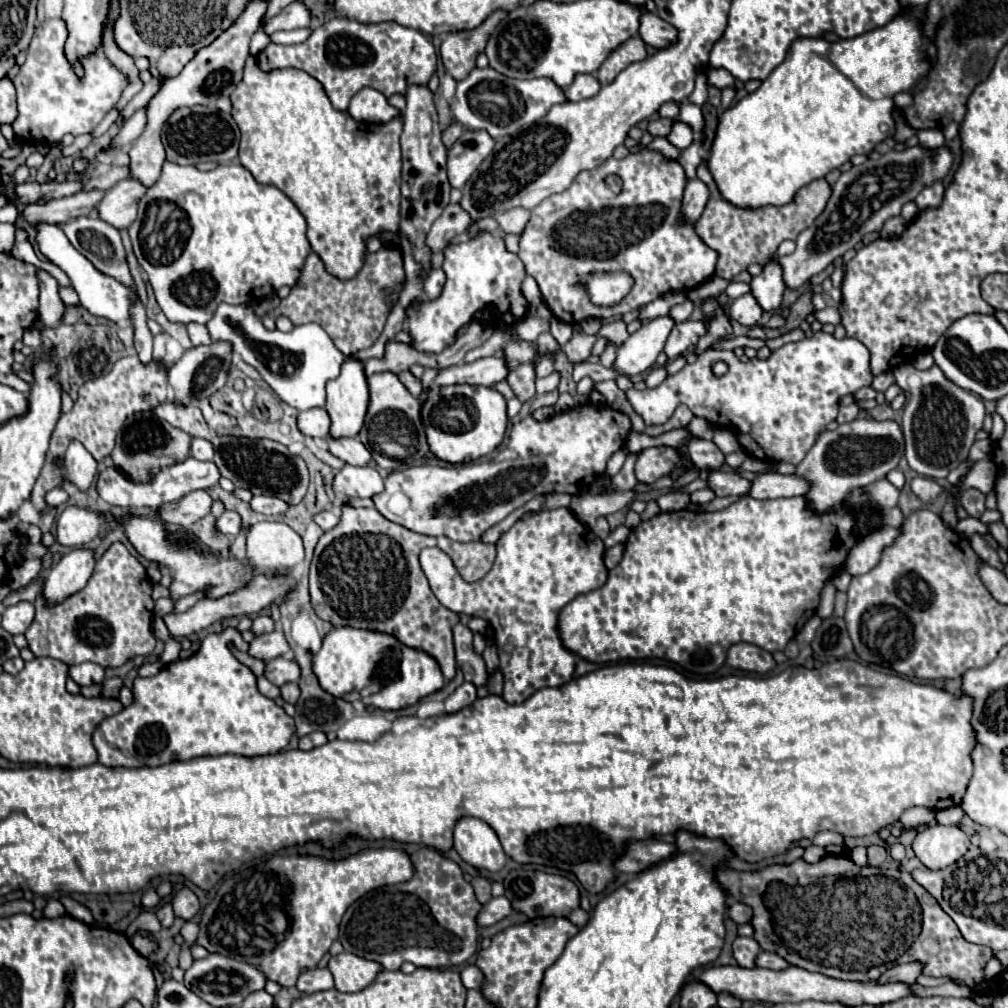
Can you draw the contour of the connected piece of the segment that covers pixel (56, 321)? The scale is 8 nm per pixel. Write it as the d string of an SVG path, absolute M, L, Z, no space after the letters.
M39 271L41 279L41 295L39 295L39 319L43 323L43 329L55 329L61 325L65 303L59 297L57 281L47 273Z

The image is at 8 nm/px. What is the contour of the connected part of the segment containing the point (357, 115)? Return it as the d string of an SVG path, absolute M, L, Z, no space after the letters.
M373 87L361 89L349 105L349 115L355 121L367 121L367 123L389 123L395 117L401 115L399 109L389 105L387 97Z

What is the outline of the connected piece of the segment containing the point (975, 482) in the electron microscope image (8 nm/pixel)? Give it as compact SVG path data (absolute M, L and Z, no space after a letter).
M989 459L977 461L977 463L969 469L969 473L967 473L961 489L975 487L975 489L979 489L981 493L987 495L987 493L993 489L995 477L997 477L997 467L993 465L993 461L989 461Z

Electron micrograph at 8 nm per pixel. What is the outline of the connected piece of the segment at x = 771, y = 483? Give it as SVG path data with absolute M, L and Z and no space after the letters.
M765 473L751 481L749 497L753 499L777 499L777 497L797 497L807 493L805 479L797 475L781 475L781 473Z

